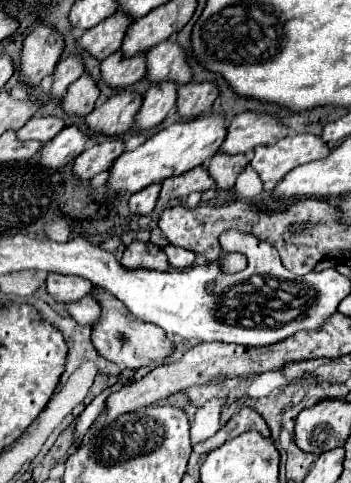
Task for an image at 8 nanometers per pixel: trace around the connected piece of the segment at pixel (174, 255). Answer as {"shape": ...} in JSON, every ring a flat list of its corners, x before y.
{"shape":[[172,244,166,246,166,256,168,256,168,262,174,268,188,268,196,260,196,254,194,252,184,250,184,248,178,248,178,246,172,246]]}

